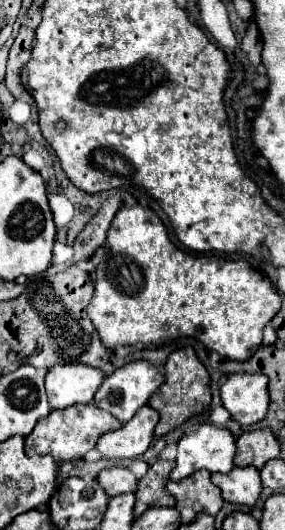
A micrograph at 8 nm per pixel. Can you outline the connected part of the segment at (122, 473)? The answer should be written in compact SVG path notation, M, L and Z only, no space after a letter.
M110 467L102 469L96 477L98 485L108 493L108 497L122 495L122 493L134 493L136 491L136 477L126 467Z

